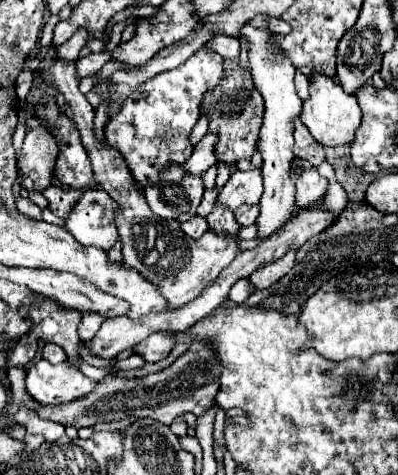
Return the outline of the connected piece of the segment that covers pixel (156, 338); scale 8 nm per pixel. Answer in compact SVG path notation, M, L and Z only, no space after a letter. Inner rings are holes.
M151 333L147 339L133 347L133 353L141 355L149 363L155 363L159 359L165 359L171 349L173 345L171 341L167 341L167 337L163 337L163 333Z

